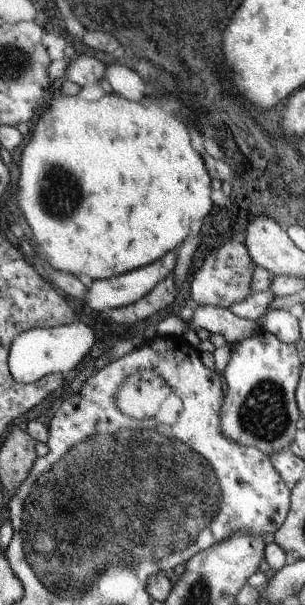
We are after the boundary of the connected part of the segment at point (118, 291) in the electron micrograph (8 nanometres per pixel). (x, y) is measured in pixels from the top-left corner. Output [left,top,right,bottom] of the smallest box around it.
[85,253,175,313]

